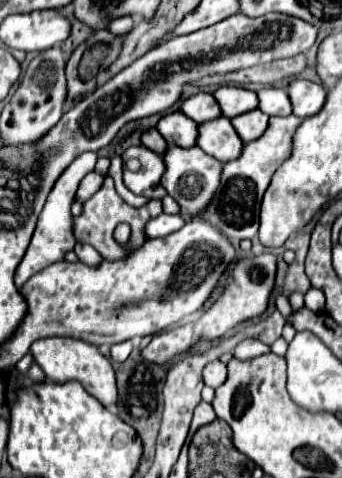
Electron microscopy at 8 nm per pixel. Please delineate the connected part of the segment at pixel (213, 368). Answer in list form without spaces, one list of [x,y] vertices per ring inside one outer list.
[[[221,361],[209,363],[209,367],[205,367],[205,371],[203,371],[203,379],[213,389],[221,387],[227,381],[227,365]]]

